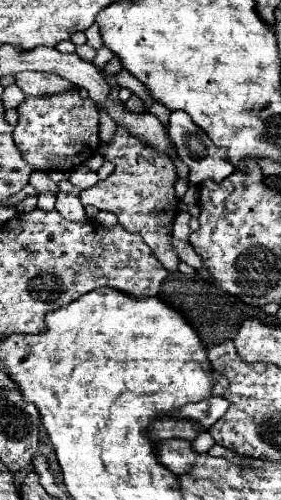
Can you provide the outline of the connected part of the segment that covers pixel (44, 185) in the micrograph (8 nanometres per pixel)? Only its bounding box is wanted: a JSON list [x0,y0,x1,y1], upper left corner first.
[29,170,57,194]

